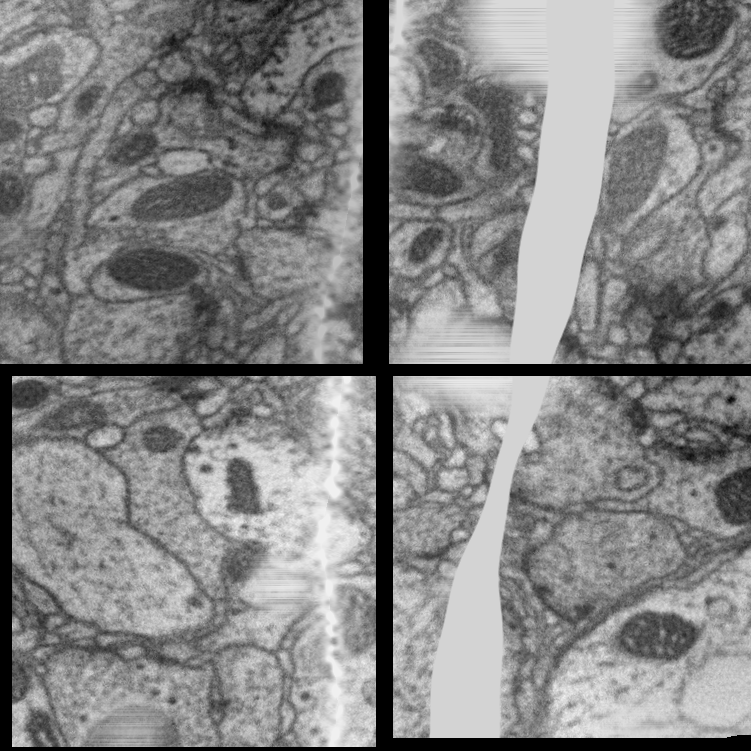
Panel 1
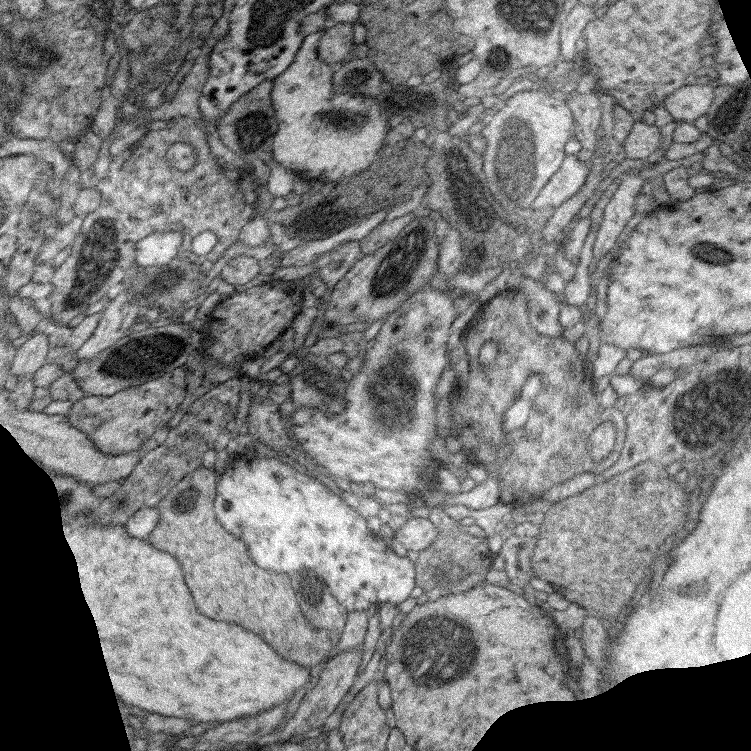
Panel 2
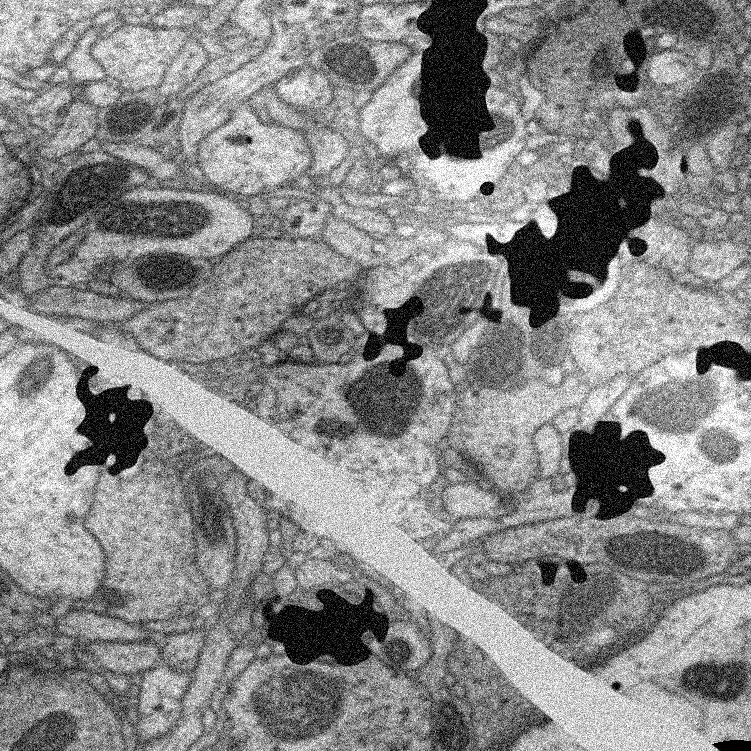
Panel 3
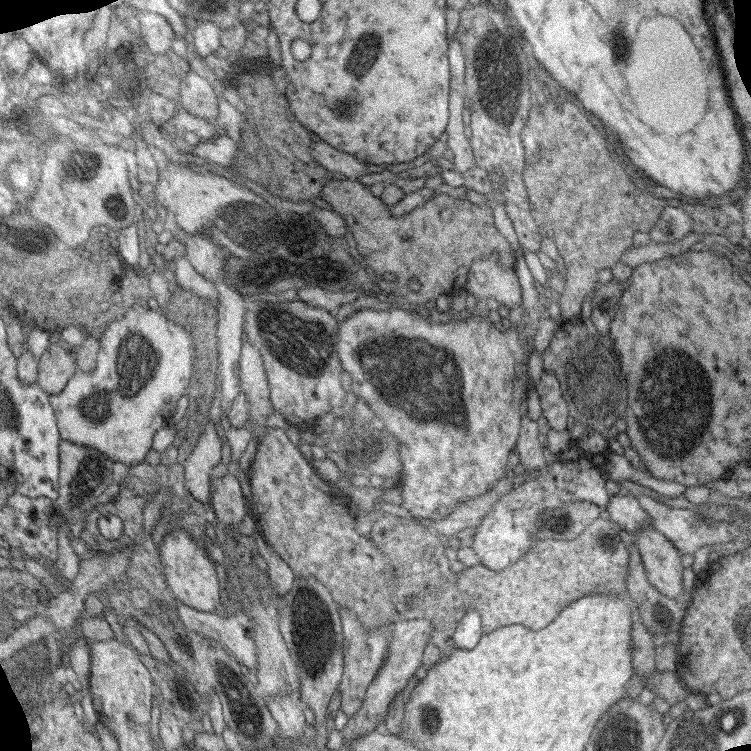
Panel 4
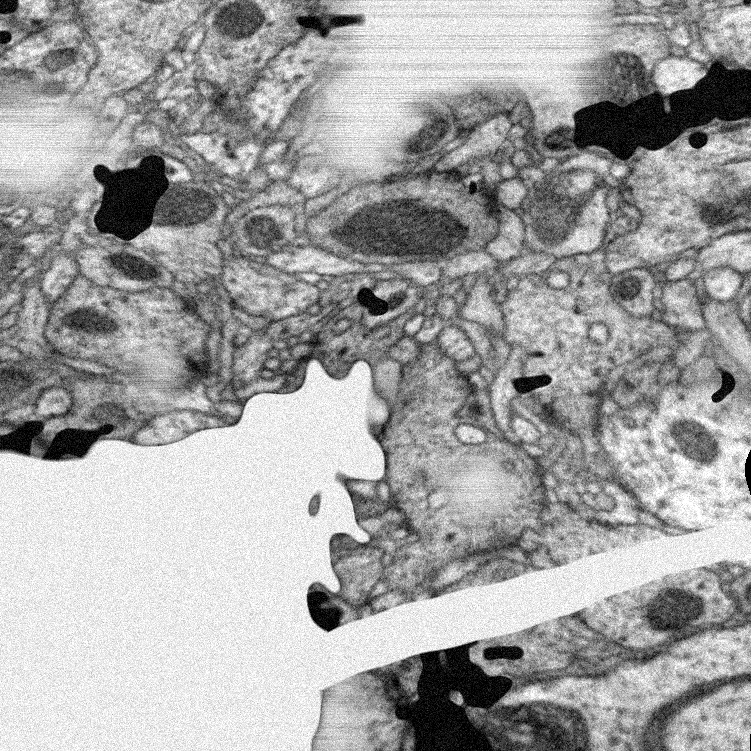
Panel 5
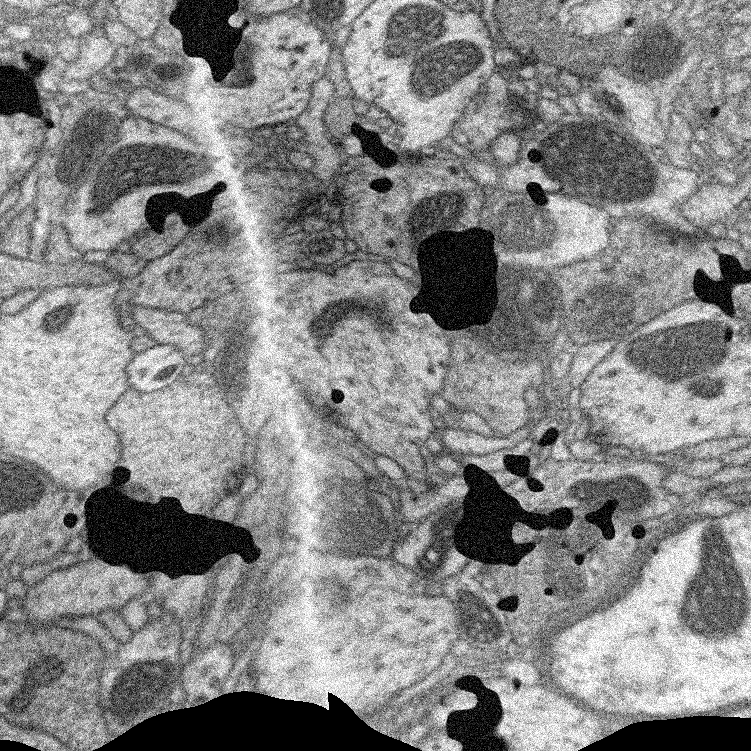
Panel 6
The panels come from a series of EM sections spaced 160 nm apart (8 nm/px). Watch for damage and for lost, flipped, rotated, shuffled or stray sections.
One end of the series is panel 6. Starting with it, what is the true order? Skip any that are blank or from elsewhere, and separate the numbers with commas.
6, 3, 4, 2, 1, 5

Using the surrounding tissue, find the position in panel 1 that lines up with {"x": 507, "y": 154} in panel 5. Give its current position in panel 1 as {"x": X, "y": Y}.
{"x": 520, "y": 97}

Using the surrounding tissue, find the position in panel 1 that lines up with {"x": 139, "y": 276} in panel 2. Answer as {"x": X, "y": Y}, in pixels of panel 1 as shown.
{"x": 167, "y": 184}

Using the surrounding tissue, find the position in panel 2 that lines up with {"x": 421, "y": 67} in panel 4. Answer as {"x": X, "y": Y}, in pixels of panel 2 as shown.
{"x": 703, "y": 312}

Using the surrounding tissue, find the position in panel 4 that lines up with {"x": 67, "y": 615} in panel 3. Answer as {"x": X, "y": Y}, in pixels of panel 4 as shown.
{"x": 635, "y": 640}

